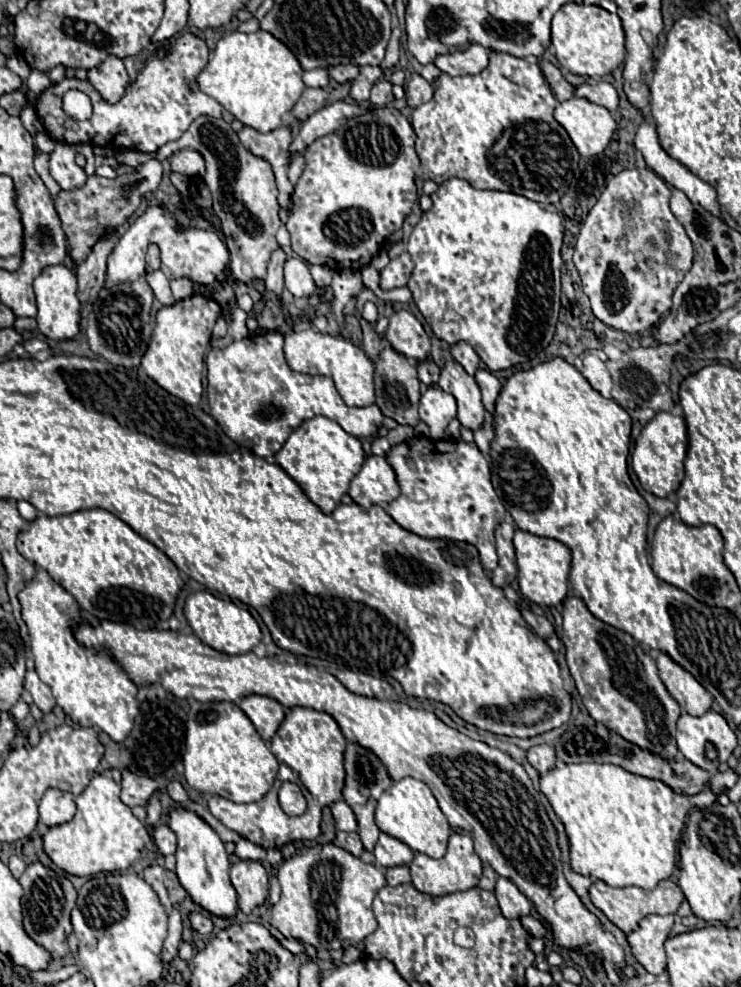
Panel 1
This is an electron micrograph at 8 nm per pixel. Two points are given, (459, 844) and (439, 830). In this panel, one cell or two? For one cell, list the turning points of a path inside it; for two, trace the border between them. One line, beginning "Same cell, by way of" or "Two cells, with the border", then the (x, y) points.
Two cells, with the border (415, 852), (424, 853), (424, 855), (428, 855), (432, 859), (441, 859), (448, 850), (452, 831)

